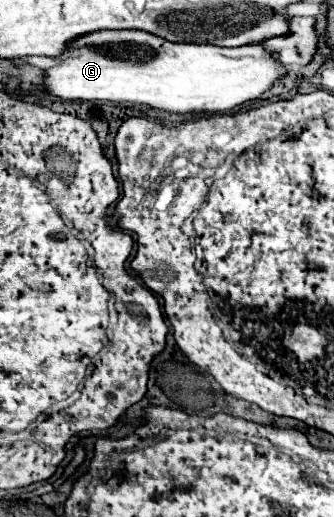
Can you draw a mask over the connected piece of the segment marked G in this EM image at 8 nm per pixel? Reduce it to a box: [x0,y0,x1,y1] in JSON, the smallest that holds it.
[44,31,288,113]

